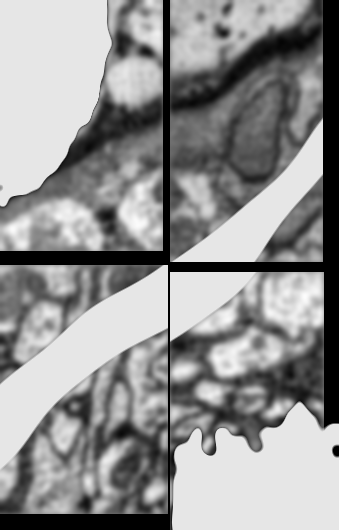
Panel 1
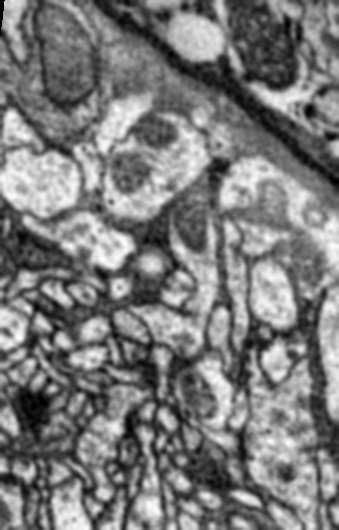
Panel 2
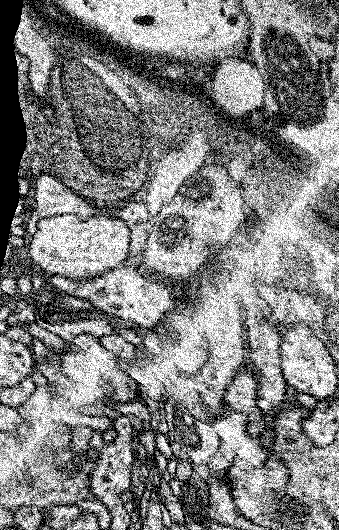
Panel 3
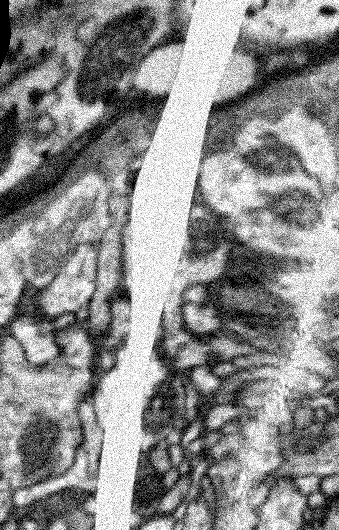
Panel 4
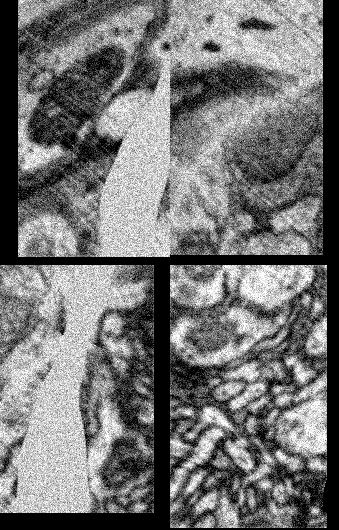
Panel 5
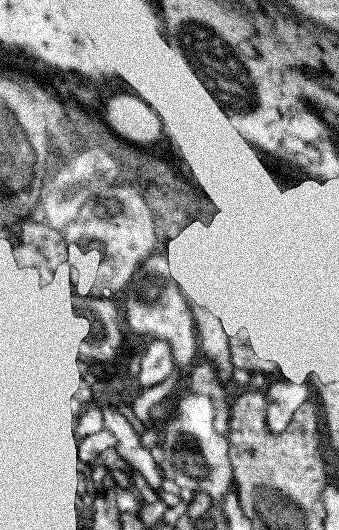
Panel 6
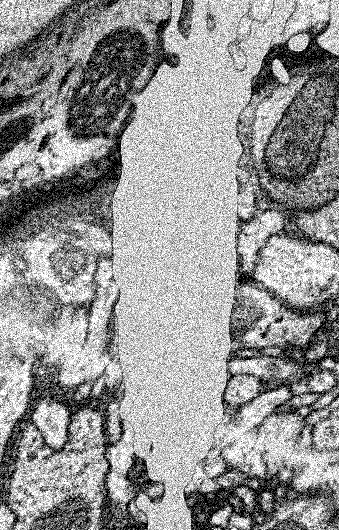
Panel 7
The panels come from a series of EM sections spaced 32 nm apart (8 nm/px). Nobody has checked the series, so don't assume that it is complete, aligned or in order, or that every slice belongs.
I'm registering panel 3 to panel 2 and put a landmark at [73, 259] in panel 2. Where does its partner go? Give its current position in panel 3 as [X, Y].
[104, 313]

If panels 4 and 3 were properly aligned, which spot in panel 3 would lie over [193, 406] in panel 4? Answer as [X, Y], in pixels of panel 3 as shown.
[160, 414]

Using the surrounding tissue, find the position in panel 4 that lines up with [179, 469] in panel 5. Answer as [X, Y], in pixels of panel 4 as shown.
[202, 405]

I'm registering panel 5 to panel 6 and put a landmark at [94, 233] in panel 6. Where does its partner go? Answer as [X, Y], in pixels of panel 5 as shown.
[191, 226]

